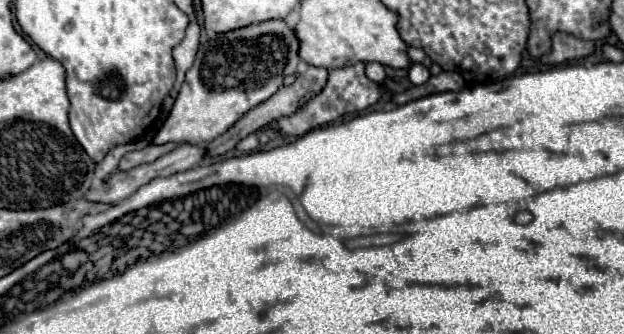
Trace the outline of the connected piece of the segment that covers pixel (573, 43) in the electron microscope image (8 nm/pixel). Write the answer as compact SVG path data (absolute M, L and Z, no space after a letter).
M556 32L552 36L552 50L548 52L548 60L550 64L562 64L568 60L580 60L584 56L590 56L592 52L594 44L566 32Z

